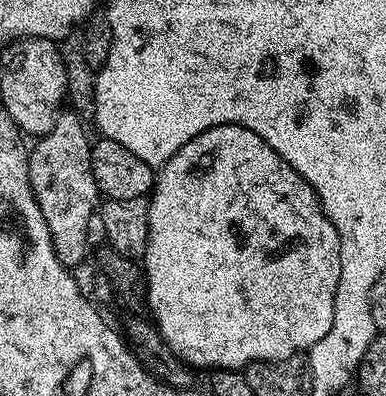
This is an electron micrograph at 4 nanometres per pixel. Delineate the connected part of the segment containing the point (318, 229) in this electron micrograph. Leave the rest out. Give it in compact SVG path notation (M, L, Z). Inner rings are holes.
M218 125L193 139L189 139L189 143L185 143L185 147L181 147L177 151L177 155L173 155L173 159L166 161L158 170L155 178L155 188L147 202L147 210L149 211L149 235L147 236L147 250L144 251L141 258L141 269L147 278L147 309L149 313L152 313L150 316L153 318L153 324L165 339L167 346L175 352L175 356L182 359L187 365L199 371L202 371L202 369L207 369L206 371L217 369L239 371L253 361L280 361L286 357L302 354L304 351L309 351L313 347L313 343L317 343L321 339L325 339L325 335L329 335L329 327L333 327L333 299L337 295L337 279L341 279L341 243L339 242L339 236L331 220L323 214L319 194L316 193L314 187L309 183L305 183L302 175L297 171L293 171L293 167L289 167L289 163L285 163L285 159L281 159L281 155L277 155L277 151L273 151L273 147L269 147L269 143L265 143L265 139L261 139L261 135L257 135L257 131L249 131L249 127L241 127L240 125Z

